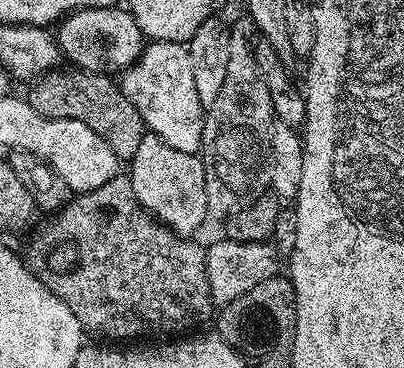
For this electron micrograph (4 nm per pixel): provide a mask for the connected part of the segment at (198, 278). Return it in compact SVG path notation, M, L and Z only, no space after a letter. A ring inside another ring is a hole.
M119 174L112 177L108 182L104 182L104 186L100 186L96 190L75 195L63 208L53 213L49 220L50 225L47 228L39 227L33 233L35 236L31 238L26 252L24 251L26 266L36 278L40 278L40 282L44 282L44 286L48 286L48 290L52 290L52 294L56 294L56 298L60 298L60 302L64 302L64 306L68 306L68 310L72 310L72 314L76 314L76 322L80 322L83 333L90 335L91 332L94 336L103 336L106 339L103 341L106 342L126 342L129 341L126 340L129 336L142 336L145 332L182 334L187 330L197 329L194 328L197 324L202 324L209 318L212 301L210 287L208 286L208 274L206 273L206 248L203 245L198 245L197 239L183 238L177 232L172 231L171 228L158 223L145 208L142 208L132 190L129 175Z

